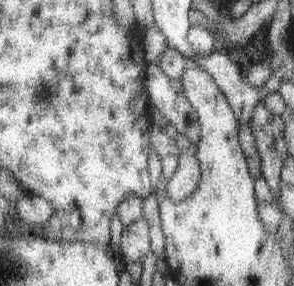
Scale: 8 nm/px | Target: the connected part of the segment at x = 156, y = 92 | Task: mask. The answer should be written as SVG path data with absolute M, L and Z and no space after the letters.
M150 63L148 74L146 88L148 89L152 107L162 112L167 122L171 122L179 132L187 136L188 140L191 140L191 142L197 145L202 138L202 125L198 112L191 106L190 101L183 92L178 92L178 90L171 86L173 80L163 73L163 70L158 64Z

